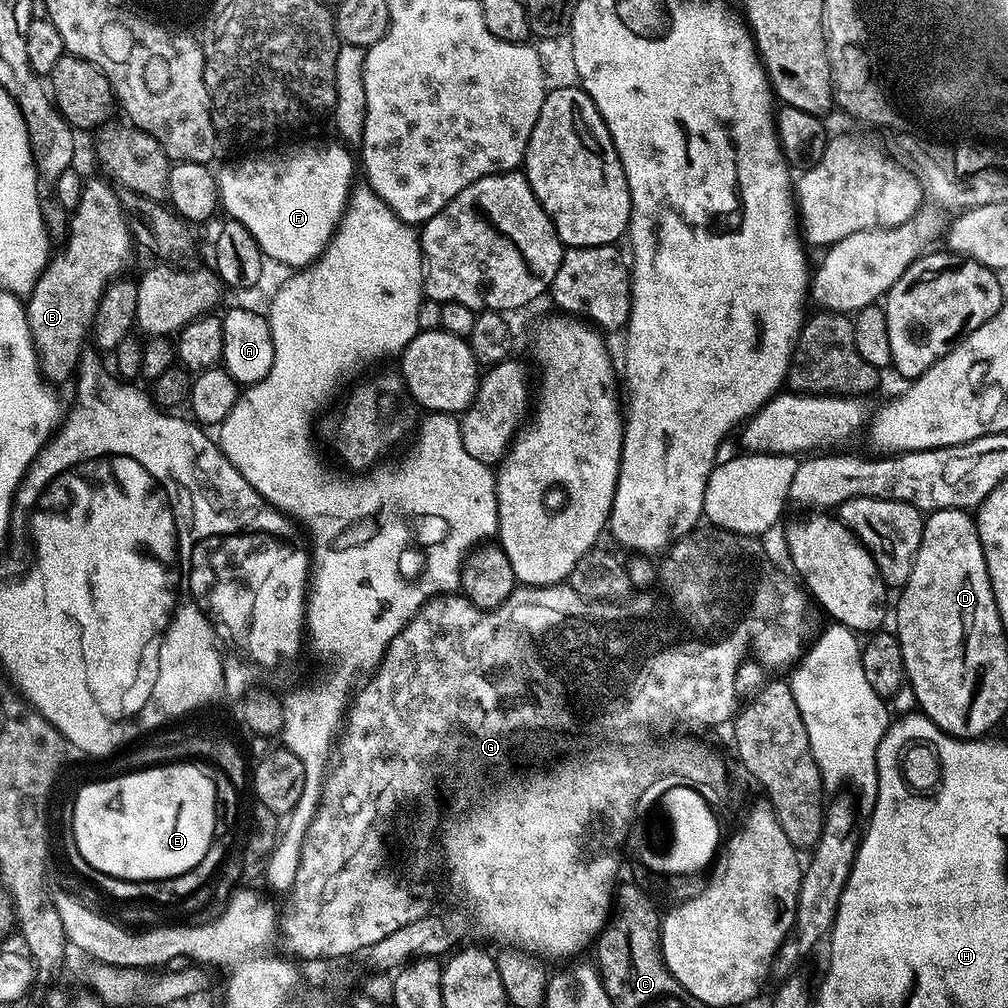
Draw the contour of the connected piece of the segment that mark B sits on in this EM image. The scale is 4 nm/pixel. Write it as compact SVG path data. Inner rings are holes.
M92 178L85 183L82 198L71 213L68 239L59 249L60 256L53 255L49 259L47 268L30 289L32 297L28 304L26 300L34 360L39 375L48 376L52 384L73 379L80 363L80 349L86 344L84 319L95 317L105 288L119 273L116 271L122 264L122 257L130 248L126 213L116 200L113 189L98 181Z

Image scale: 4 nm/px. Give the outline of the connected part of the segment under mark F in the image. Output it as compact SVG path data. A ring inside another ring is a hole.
M338 145L304 148L281 160L244 160L229 172L221 171L218 176L220 203L231 219L254 234L261 252L269 261L277 260L280 264L289 264L289 269L298 270L315 260L331 239L350 195L351 178L352 160Z

